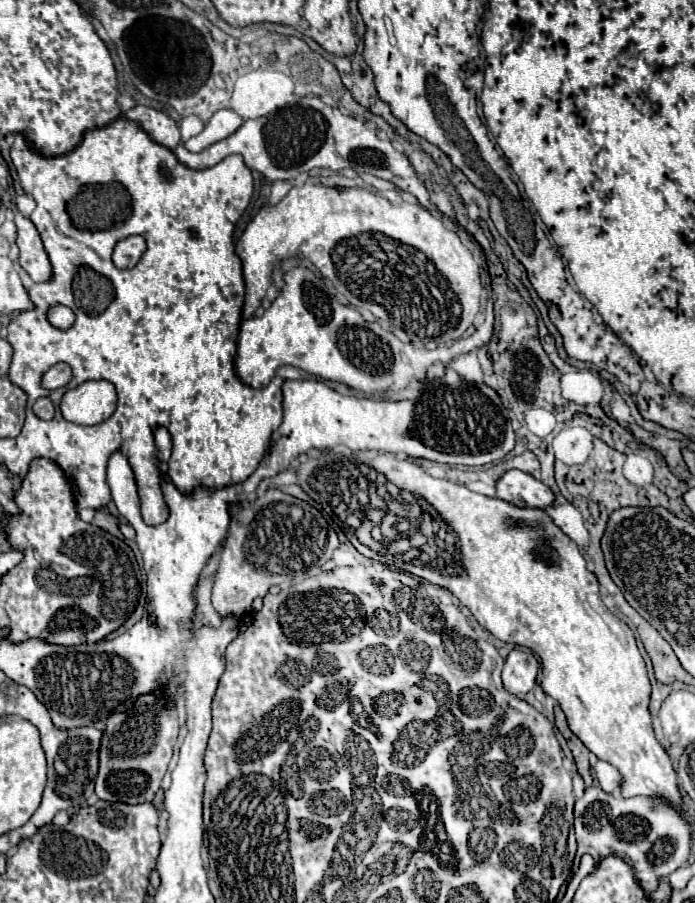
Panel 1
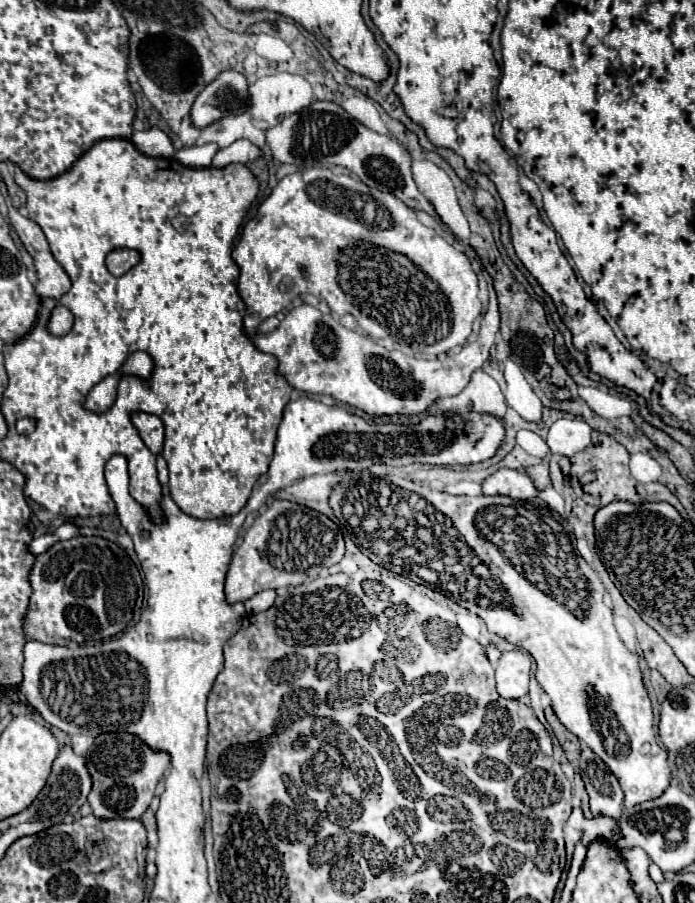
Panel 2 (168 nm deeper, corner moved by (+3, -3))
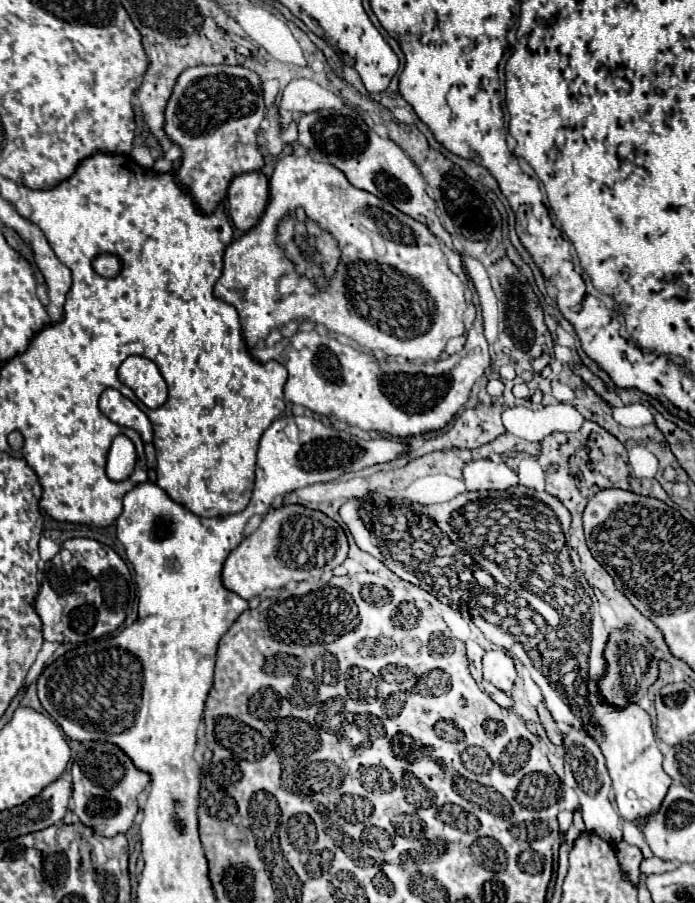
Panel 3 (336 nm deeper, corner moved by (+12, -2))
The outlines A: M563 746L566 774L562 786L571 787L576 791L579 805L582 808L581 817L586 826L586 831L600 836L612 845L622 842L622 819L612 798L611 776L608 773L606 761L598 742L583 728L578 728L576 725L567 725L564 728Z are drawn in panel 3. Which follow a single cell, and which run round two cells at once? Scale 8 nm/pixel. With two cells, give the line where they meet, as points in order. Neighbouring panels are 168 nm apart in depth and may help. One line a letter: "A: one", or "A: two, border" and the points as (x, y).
A: one

